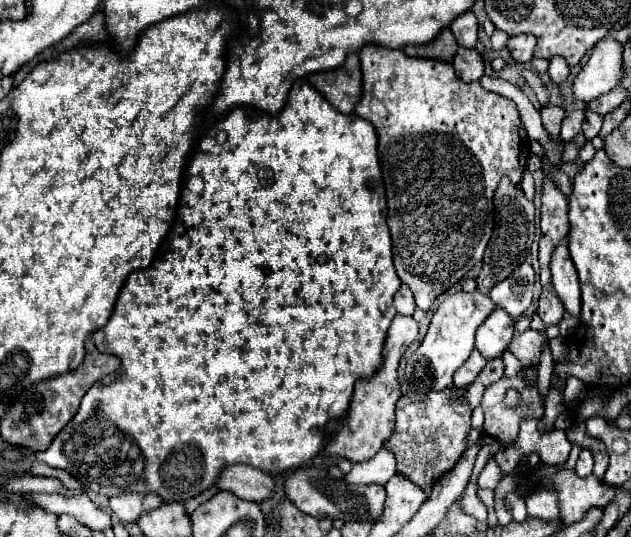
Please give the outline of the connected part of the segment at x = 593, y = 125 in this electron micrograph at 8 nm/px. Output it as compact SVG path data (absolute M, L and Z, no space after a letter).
M587 110L587 120L585 120L585 124L583 124L583 134L585 134L585 138L587 138L587 140L593 140L593 138L599 134L601 124L603 124L603 116L599 116L597 112Z

